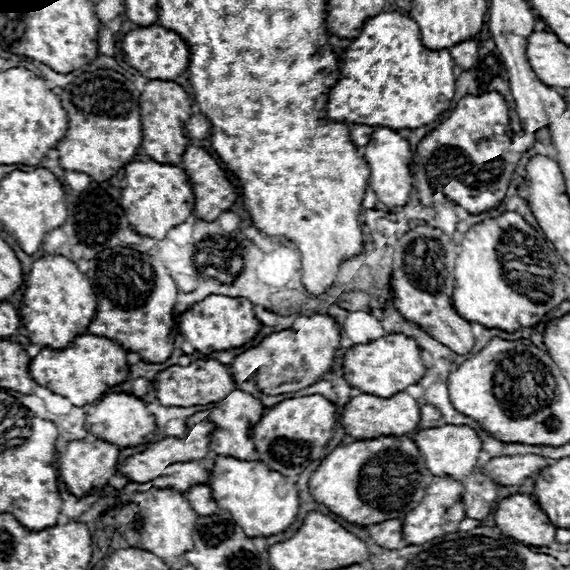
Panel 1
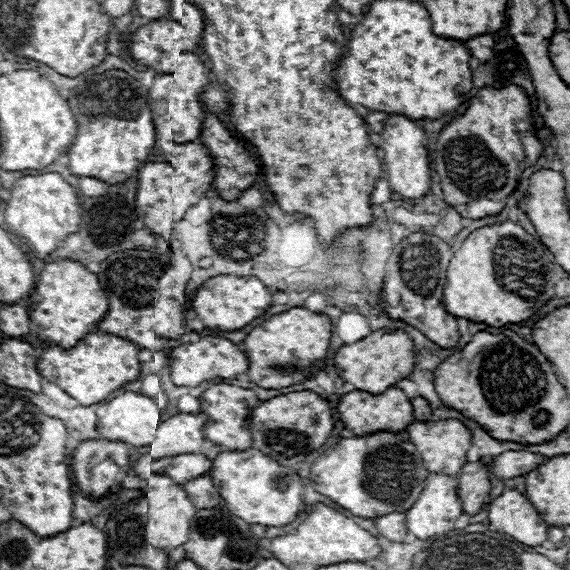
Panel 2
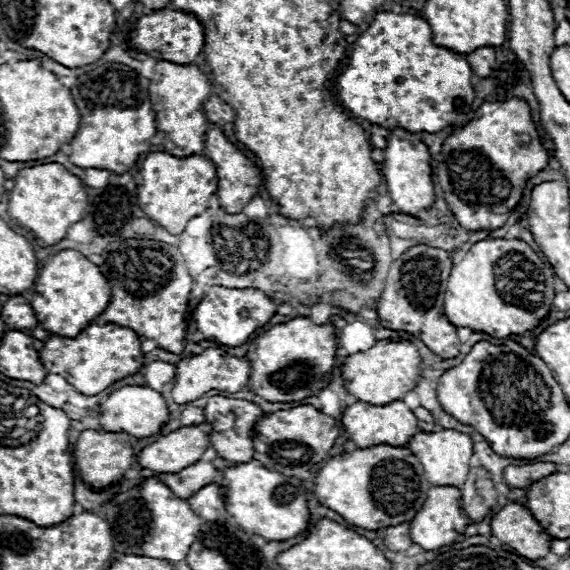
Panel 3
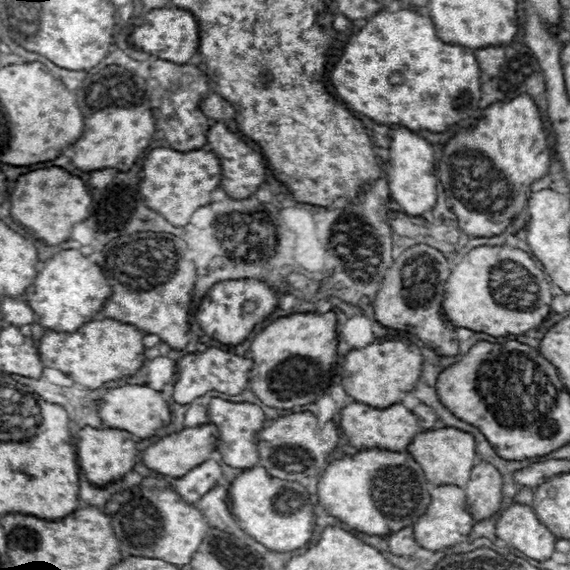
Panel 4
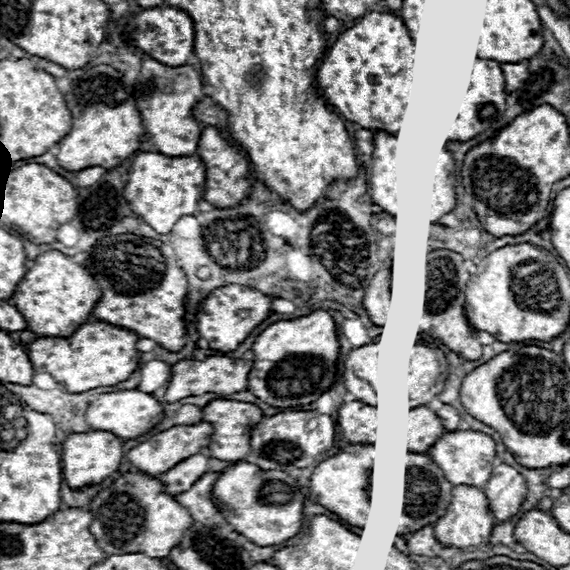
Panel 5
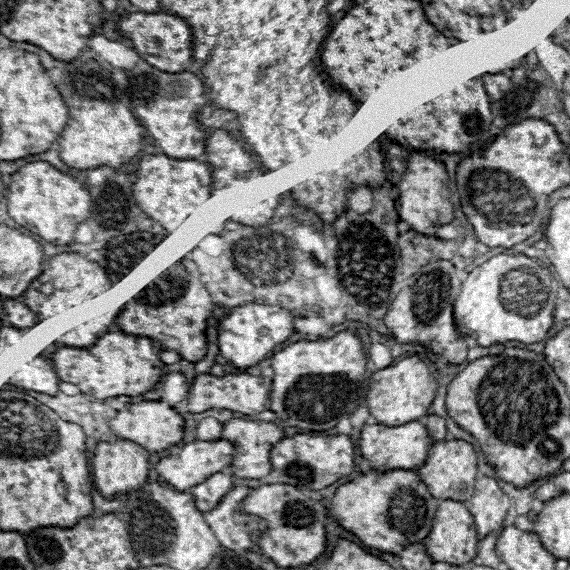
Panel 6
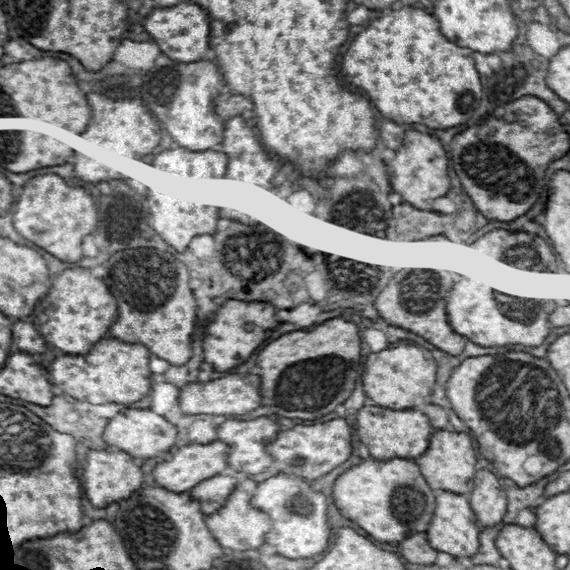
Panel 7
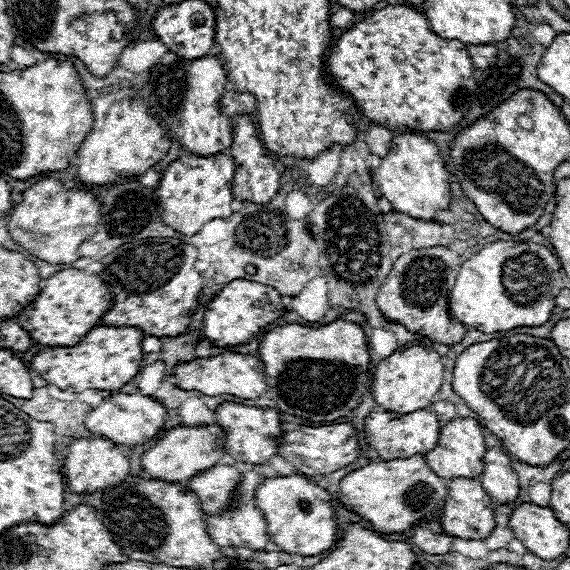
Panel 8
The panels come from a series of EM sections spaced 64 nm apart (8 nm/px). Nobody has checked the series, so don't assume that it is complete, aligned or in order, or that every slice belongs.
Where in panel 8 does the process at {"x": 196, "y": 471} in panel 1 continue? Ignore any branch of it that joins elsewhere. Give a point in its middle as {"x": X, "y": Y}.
{"x": 216, "y": 489}

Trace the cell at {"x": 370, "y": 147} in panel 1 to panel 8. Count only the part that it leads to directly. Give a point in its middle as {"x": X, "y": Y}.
{"x": 413, "y": 178}

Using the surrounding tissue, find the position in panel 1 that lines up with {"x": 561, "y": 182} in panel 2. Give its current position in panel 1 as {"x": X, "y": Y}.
{"x": 561, "y": 171}

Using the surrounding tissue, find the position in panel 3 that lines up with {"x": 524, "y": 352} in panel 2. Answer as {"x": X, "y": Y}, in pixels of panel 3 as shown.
{"x": 524, "y": 363}

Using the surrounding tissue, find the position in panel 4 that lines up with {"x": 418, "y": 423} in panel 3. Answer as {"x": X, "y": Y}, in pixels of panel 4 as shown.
{"x": 415, "y": 424}

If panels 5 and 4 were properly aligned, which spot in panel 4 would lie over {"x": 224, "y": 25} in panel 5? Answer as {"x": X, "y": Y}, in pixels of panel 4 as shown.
{"x": 230, "y": 24}

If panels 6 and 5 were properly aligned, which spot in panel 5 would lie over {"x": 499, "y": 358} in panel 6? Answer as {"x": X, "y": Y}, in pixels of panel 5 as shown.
{"x": 519, "y": 357}

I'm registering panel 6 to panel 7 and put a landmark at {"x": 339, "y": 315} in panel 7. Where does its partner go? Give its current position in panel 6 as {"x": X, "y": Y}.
{"x": 351, "y": 329}

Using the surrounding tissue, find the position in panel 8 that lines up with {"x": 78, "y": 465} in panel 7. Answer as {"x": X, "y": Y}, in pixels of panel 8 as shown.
{"x": 55, "y": 452}

